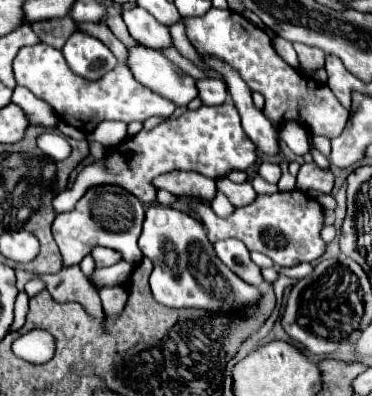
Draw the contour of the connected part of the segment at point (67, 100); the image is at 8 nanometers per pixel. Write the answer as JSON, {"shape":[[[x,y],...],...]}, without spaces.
{"shape":[[[36,44],[26,46],[18,52],[16,60],[16,82],[18,86],[30,88],[38,98],[46,100],[54,112],[58,112],[58,118],[76,126],[84,134],[94,132],[94,128],[104,120],[122,120],[132,122],[140,120],[144,122],[150,116],[172,116],[174,102],[166,100],[164,96],[150,92],[146,86],[136,82],[128,67],[118,64],[112,71],[102,76],[96,82],[84,80],[76,76],[60,50],[48,46],[48,44]]]}

